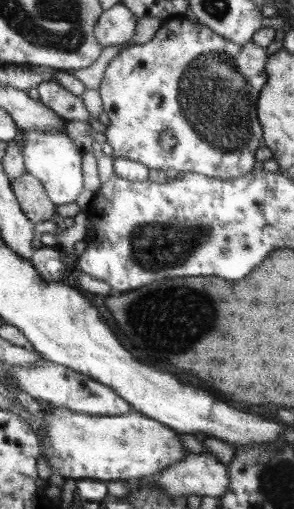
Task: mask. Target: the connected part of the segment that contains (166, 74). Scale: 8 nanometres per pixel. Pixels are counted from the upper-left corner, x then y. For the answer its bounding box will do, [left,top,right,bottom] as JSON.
[98,16,270,178]

